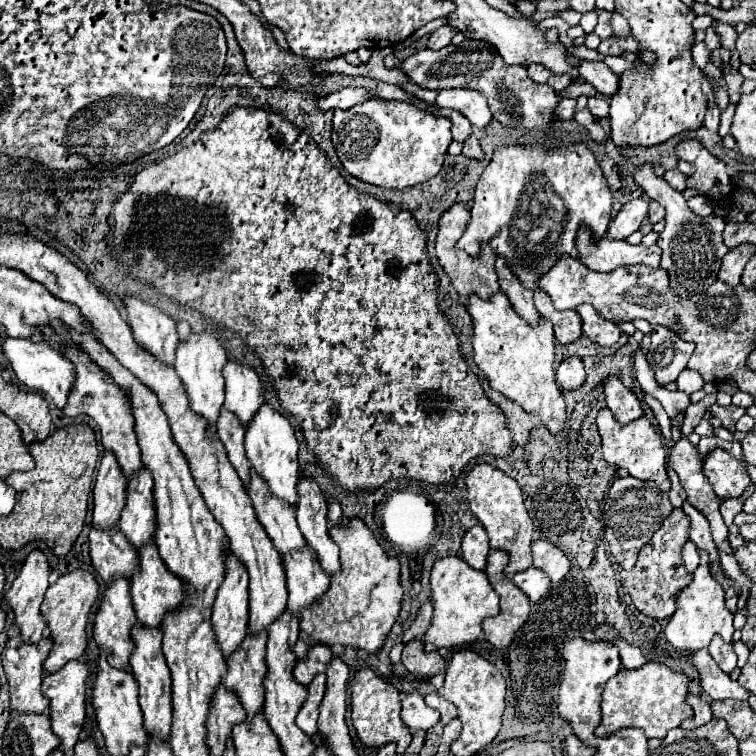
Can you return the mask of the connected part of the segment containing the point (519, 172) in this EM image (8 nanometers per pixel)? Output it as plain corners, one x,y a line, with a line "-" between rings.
572,144
556,152
530,146
504,146
494,152
480,176
472,202
472,218
458,242
460,248
478,258
486,242
496,256
506,260
506,266
524,288
540,290
540,276
562,254
580,258
576,236
582,226
592,232
592,240
600,240
606,234
612,194
586,144

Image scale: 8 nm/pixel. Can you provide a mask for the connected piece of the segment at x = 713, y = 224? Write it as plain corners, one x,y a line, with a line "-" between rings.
642,166
634,170
634,180
644,188
644,192
654,198
658,204
666,208
666,228
660,232
658,246
662,248
662,262
660,268
668,272
670,276
670,288
678,298
694,298
698,294
706,294
708,286
716,280
720,262
724,254
728,252
726,244
722,242
722,230
724,230
724,218
710,214
706,218
696,216
682,194
668,186
664,178
658,178
654,174
652,166

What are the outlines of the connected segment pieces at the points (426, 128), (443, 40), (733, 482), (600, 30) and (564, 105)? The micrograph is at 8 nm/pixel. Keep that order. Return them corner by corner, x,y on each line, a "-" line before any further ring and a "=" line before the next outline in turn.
368,100
348,110
334,110
332,142
342,166
352,176
374,186
402,190
440,172
452,136
448,118
434,118
408,102
=
442,26
442,28
438,28
432,36
430,36
430,40
428,40
428,48
432,48
432,50
440,50
440,48
444,48
444,46
448,46
450,42
452,42
452,38
456,36
458,32
454,32
454,28
450,28
450,26
=
714,448
704,458
704,474
720,500
740,498
750,484
750,476
742,462
734,460
724,448
=
594,8
594,12
598,14
598,24
594,28
594,34
598,34
602,40
612,36
612,28
610,28
610,12
606,10
600,10
600,8
=
562,98
556,110
556,116
560,116
560,120
570,120
574,118
576,112
576,100
574,98

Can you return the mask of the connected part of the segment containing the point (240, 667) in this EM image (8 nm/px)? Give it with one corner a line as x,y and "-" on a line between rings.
262,632
262,636
248,634
242,648
228,660
230,672
224,680
224,688
240,698
250,720
264,708
264,678
268,674
266,640
266,632

